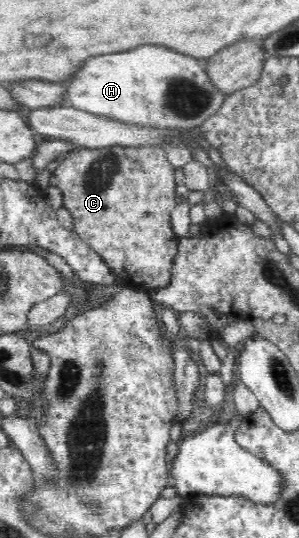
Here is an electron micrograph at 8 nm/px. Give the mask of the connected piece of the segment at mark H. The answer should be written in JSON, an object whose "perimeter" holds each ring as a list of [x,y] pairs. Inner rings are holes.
{"perimeter":[[[141,45],[125,53],[95,57],[95,61],[87,61],[87,69],[83,69],[83,73],[75,77],[75,81],[63,81],[63,84],[67,86],[67,93],[63,97],[65,106],[122,122],[159,129],[189,130],[201,126],[206,119],[218,112],[228,96],[210,80],[203,60],[177,53],[163,45]]]}

